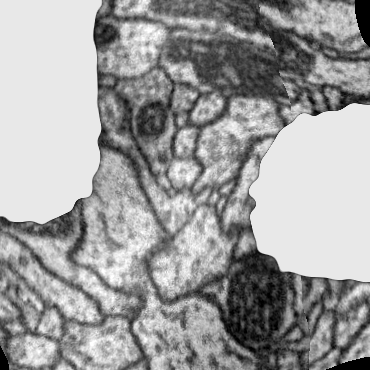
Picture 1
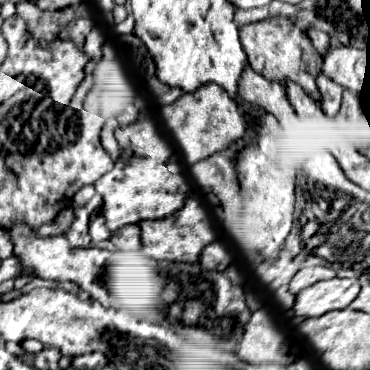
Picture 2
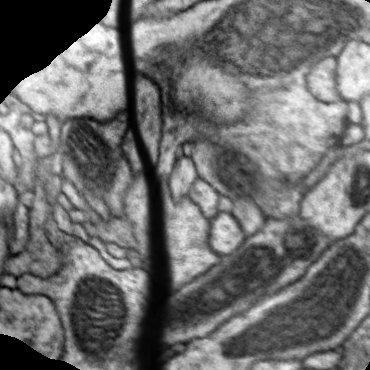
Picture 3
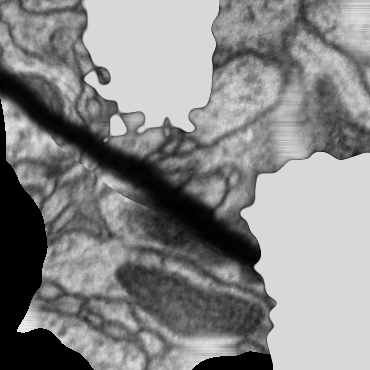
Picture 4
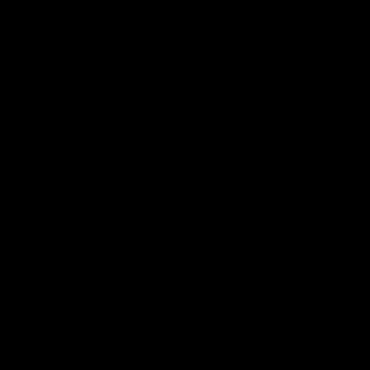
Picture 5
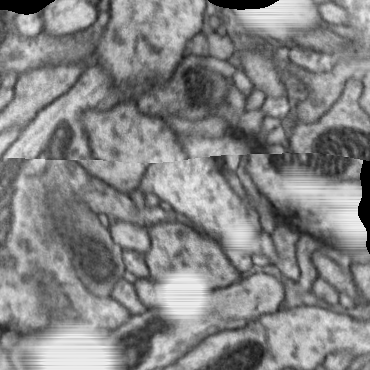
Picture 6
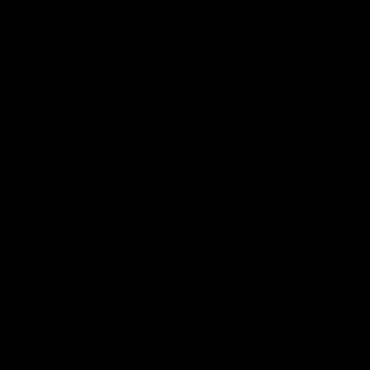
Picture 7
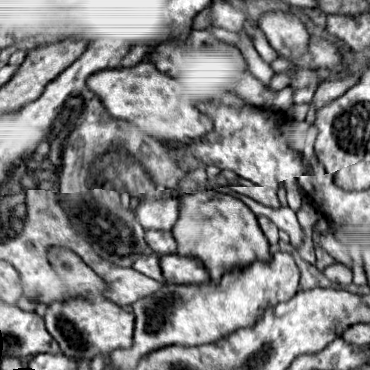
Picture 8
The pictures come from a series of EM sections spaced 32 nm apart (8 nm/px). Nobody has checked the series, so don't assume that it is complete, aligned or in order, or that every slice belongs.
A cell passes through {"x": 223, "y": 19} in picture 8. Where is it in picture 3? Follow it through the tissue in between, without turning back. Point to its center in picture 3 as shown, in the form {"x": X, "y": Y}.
{"x": 43, "y": 144}

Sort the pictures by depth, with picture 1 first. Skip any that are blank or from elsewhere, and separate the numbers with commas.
1, 2, 3, 4, 6, 8

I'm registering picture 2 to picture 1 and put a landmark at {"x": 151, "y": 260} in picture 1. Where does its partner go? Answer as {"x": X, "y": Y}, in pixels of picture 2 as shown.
{"x": 240, "y": 133}

